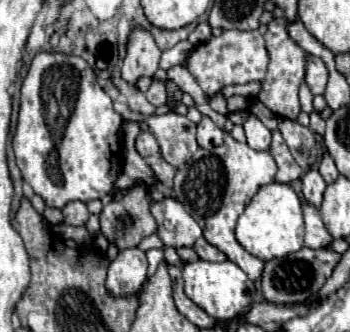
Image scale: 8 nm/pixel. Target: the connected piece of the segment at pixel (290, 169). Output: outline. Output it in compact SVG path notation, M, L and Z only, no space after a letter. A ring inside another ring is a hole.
M273 131L271 153L277 161L277 175L275 175L277 183L291 183L291 181L297 181L303 175L303 169L291 157L291 151L287 149L287 145L285 145L279 131Z

